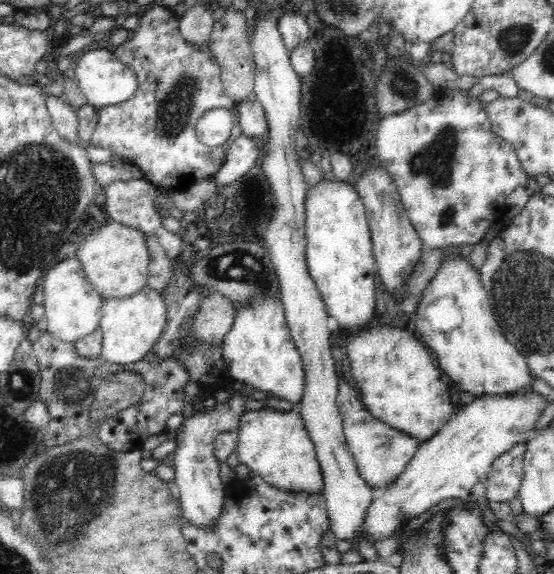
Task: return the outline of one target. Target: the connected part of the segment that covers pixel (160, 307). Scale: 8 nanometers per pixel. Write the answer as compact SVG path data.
M143 287L127 298L102 300L99 330L103 342L100 355L112 366L128 366L130 362L144 360L165 328L167 307L160 292Z

